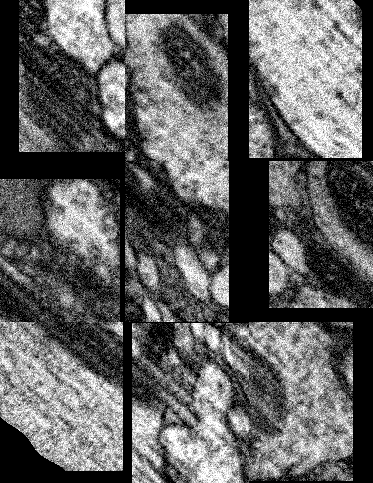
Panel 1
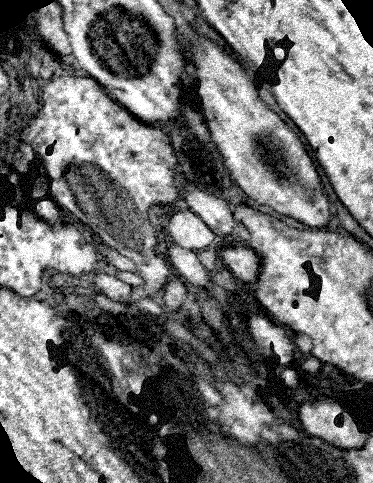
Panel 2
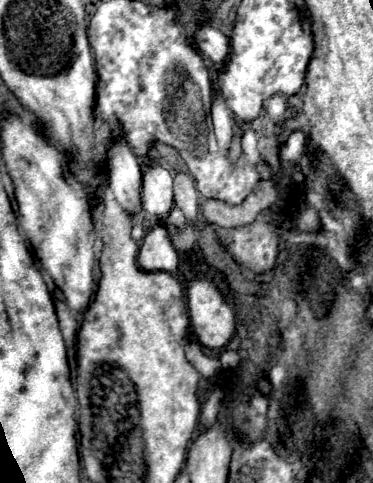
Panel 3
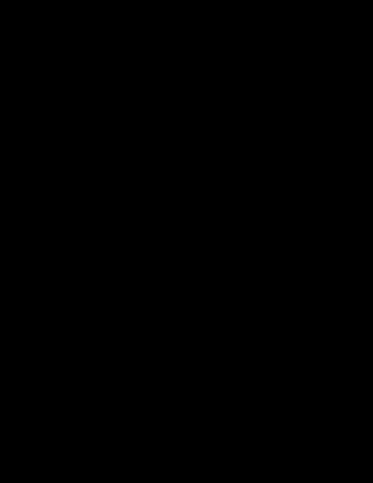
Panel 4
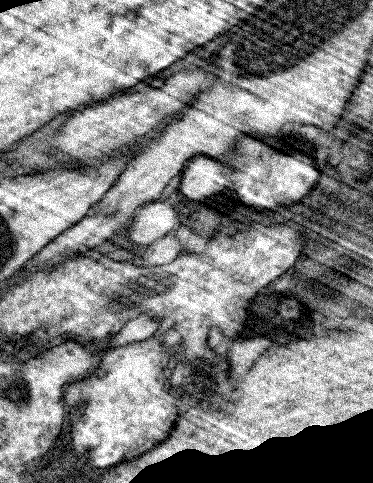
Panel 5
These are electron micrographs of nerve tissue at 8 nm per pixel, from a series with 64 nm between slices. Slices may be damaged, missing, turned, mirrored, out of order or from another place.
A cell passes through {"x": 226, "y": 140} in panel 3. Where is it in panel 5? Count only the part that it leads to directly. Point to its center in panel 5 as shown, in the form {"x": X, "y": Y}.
{"x": 132, "y": 331}

